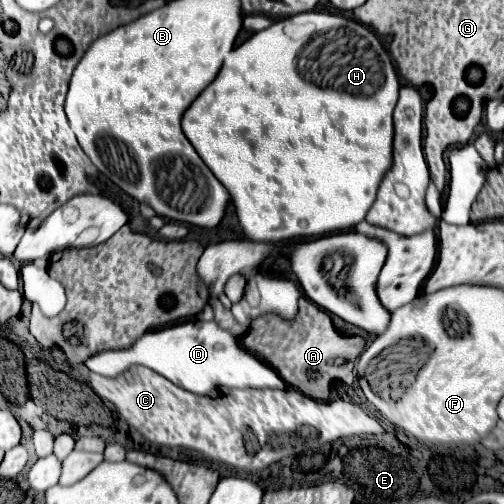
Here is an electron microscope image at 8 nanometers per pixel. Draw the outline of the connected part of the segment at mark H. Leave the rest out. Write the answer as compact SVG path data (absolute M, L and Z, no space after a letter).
M298 13L286 19L278 19L268 29L254 33L240 47L232 49L224 59L224 65L218 77L198 95L198 99L188 107L182 117L182 129L188 141L194 145L204 163L212 169L212 173L224 183L232 195L232 203L236 207L238 221L244 229L244 235L252 241L288 241L296 237L320 237L336 231L354 229L366 217L366 211L372 207L376 199L376 191L386 171L392 167L392 111L398 101L400 81L394 71L392 59L388 51L382 47L378 37L364 25L354 19L332 15L332 13Z

